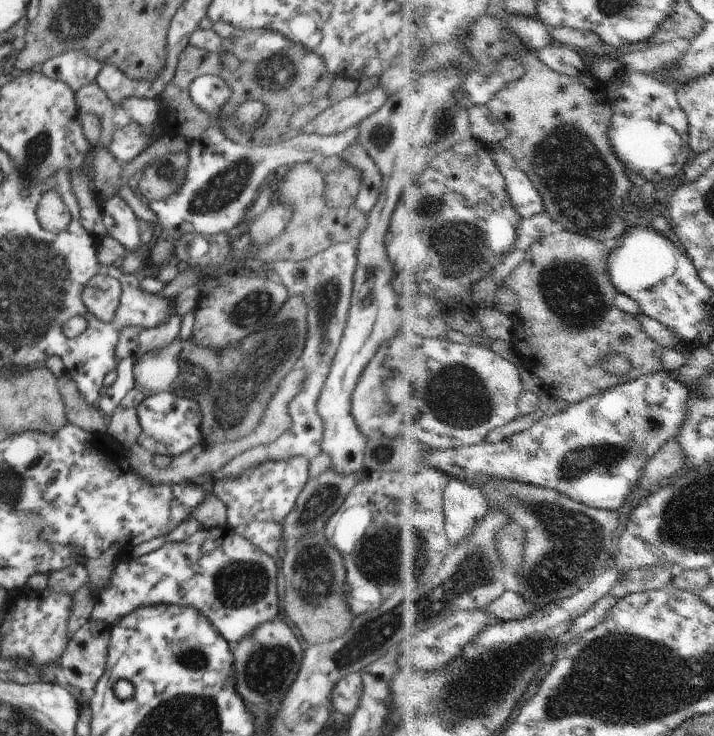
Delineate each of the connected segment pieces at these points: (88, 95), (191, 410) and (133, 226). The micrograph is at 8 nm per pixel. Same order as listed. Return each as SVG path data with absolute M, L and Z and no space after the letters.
M95 83L76 91L74 94L77 113L94 114L100 118L102 123L100 144L108 149L108 144L112 142L112 136L117 130L113 120L116 109L110 104L108 96Z
M170 391L159 393L146 397L136 412L140 418L140 426L142 426L142 432L140 432L137 443L150 456L166 455L176 458L203 442L200 404L191 398L180 397L170 393Z
M117 194L102 205L102 220L107 235L118 240L129 256L140 245L139 222L132 208Z

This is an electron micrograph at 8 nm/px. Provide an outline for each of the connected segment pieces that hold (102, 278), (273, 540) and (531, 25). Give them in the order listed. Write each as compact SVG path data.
M97 275L87 282L82 300L103 322L111 322L120 304L121 284L109 275Z
M248 521L235 527L235 533L250 540L254 546L276 558L282 544L282 525L275 521Z
M522 12L516 16L507 16L507 19L509 25L520 34L524 43L534 51L544 50L544 48L556 43L552 32L548 30L548 26L542 20L524 16Z

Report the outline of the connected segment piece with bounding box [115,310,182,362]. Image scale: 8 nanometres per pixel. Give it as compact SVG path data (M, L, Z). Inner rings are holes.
M172 310L172 314L162 320L162 324L154 328L143 328L131 325L120 330L115 356L118 360L129 359L138 361L144 354L167 348L182 331L182 317Z

